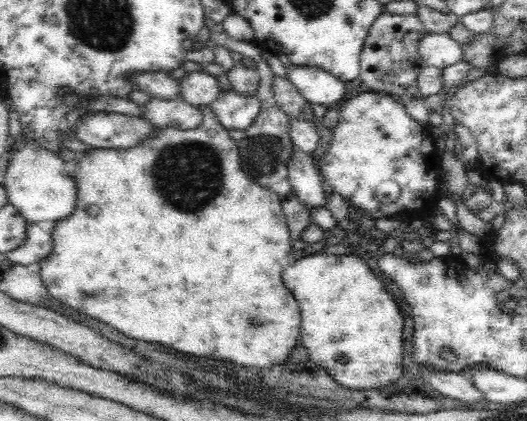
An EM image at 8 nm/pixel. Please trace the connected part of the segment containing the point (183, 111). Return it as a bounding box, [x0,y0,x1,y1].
[141,99,203,131]

